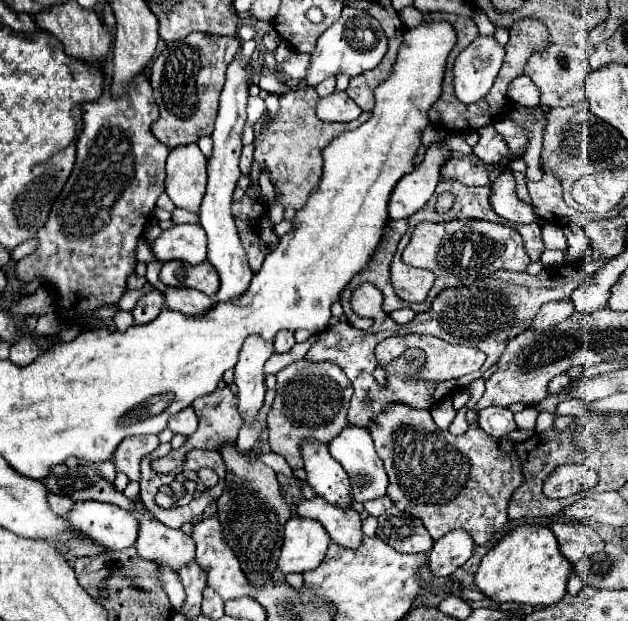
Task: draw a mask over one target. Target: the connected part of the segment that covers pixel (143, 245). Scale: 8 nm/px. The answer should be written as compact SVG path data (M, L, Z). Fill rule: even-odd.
M141 236L141 240L139 240L139 244L137 244L137 260L139 262L153 262L155 260L155 256L153 256L153 252L149 250L149 244L147 244L147 240Z

